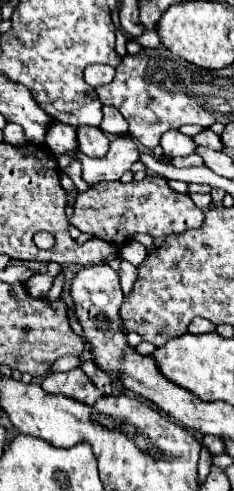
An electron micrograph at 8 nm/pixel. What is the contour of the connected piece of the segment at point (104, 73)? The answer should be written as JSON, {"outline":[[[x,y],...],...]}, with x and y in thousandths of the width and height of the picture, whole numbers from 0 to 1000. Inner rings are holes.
{"outline":[[[385,132],[385,136],[359,141],[359,161],[368,161],[368,169],[385,169],[393,177],[419,177],[419,173],[470,169],[470,165],[487,161],[487,149],[496,149],[487,136],[453,136],[453,132]]]}

